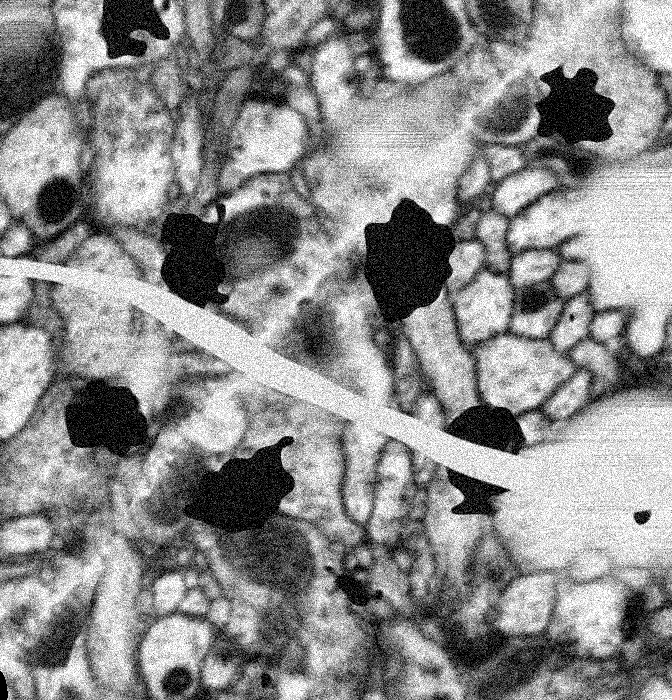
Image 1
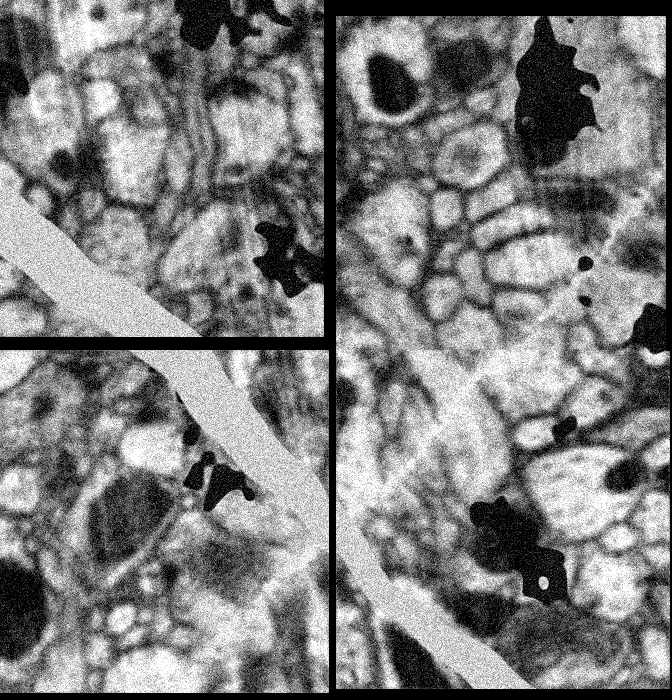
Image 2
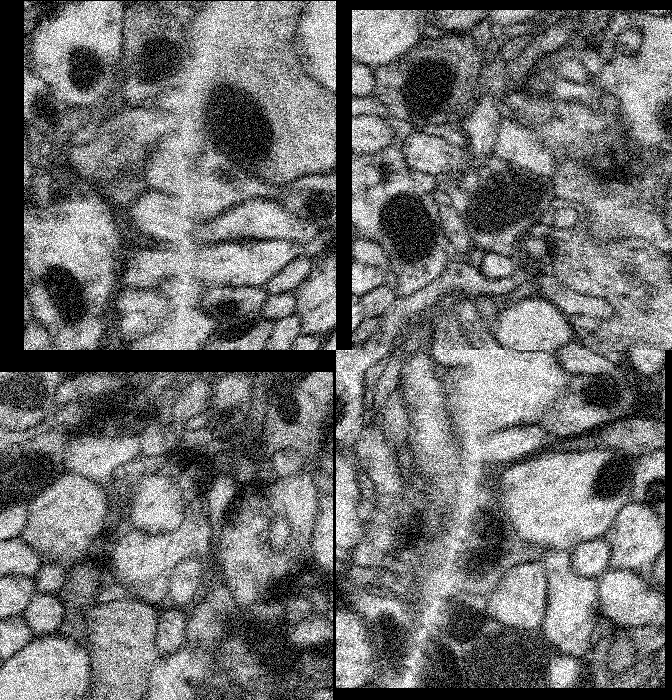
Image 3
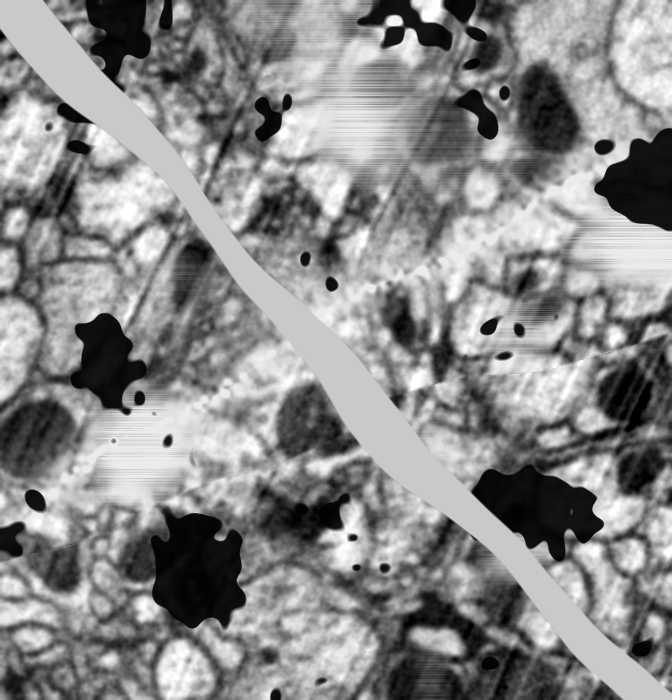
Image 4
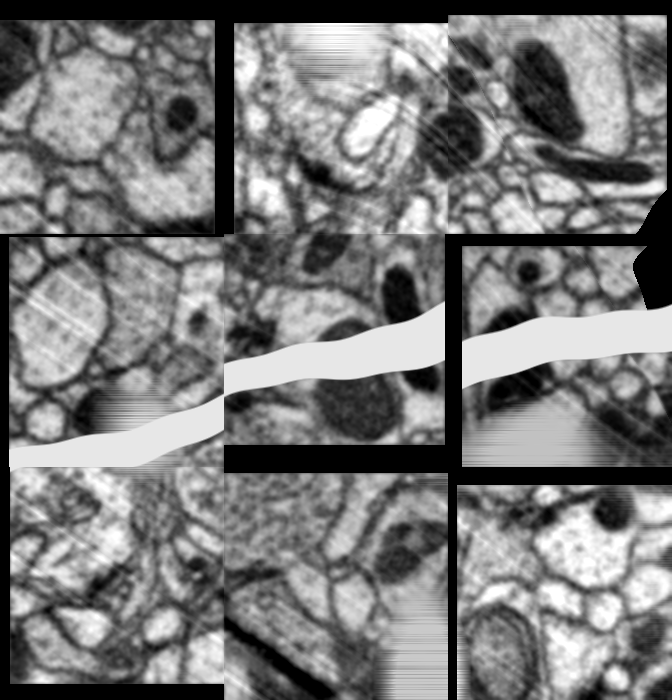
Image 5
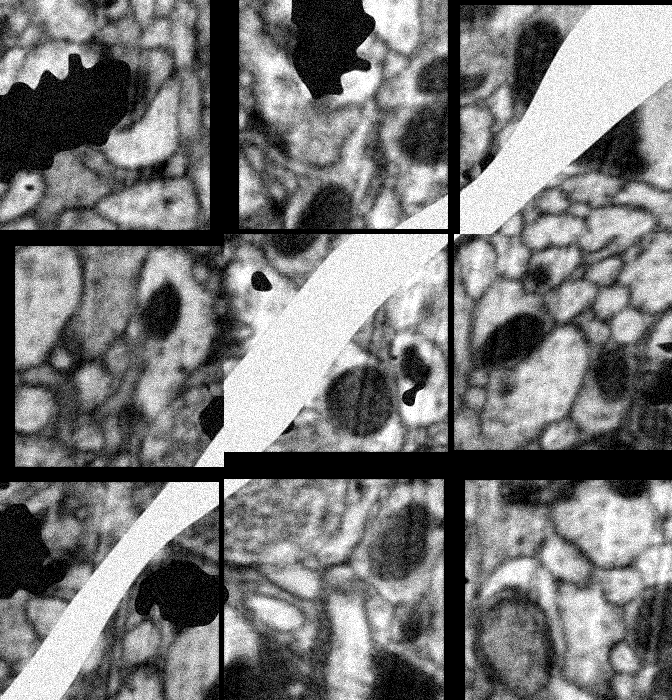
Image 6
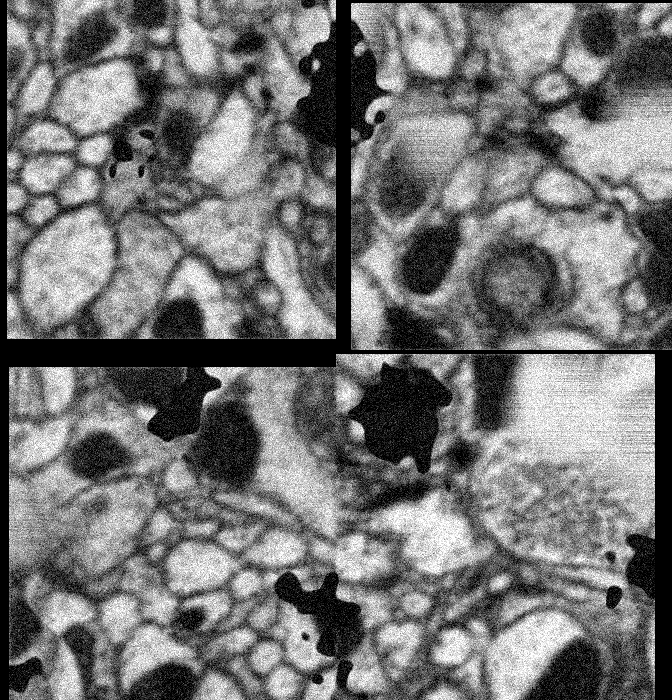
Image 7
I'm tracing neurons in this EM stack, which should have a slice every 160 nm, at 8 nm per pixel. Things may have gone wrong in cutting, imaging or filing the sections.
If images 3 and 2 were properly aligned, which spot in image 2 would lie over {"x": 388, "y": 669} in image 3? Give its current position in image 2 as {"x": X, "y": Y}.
{"x": 381, "y": 671}

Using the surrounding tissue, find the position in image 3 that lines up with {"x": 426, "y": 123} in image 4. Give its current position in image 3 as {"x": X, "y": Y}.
{"x": 92, "y": 144}

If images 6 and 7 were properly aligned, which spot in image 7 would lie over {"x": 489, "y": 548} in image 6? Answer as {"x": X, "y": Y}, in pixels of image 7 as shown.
{"x": 481, "y": 187}

